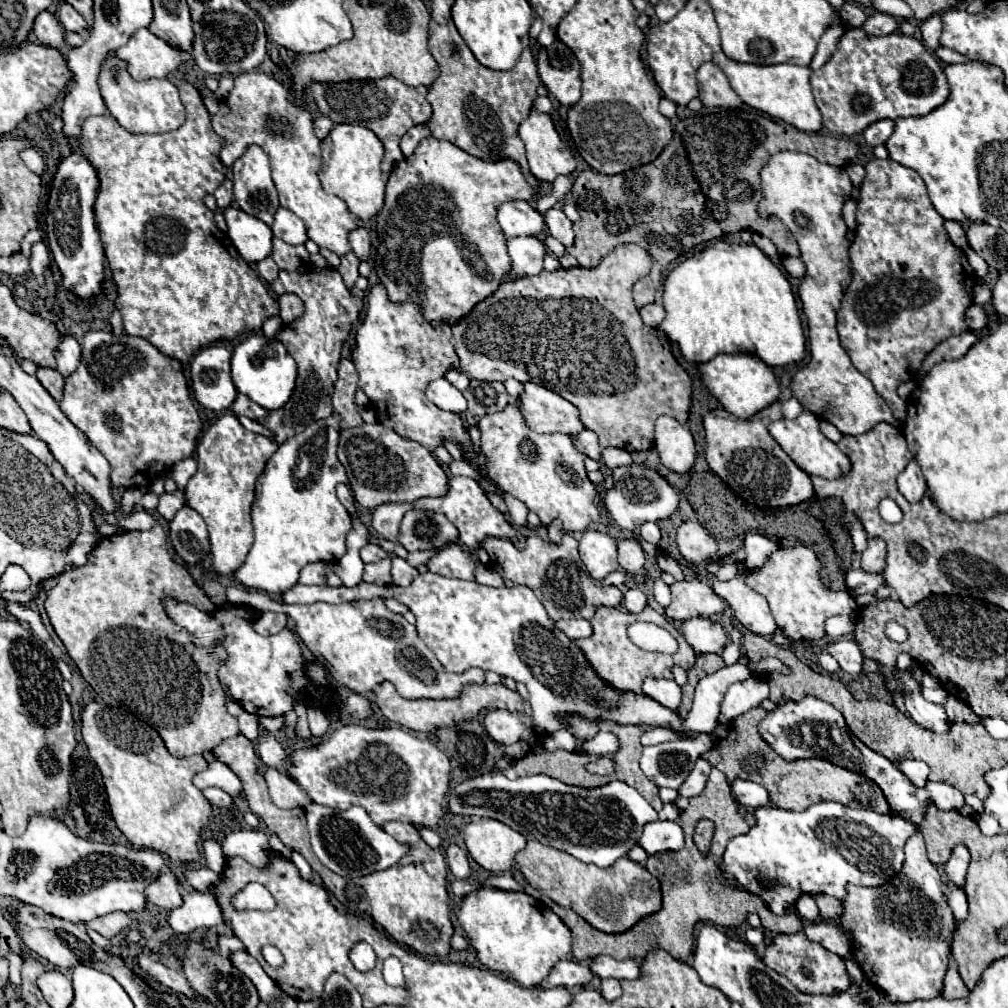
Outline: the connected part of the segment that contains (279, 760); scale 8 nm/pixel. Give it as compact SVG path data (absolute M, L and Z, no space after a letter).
M272 735L260 737L258 739L258 751L260 751L260 759L264 761L264 765L270 765L274 769L284 769L286 753L284 753L284 749L276 737L272 737Z

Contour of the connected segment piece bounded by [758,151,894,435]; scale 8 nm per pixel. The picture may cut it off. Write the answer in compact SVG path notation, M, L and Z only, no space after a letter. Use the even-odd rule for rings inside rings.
M782 151L772 155L762 167L760 185L762 199L758 203L758 213L764 219L778 217L792 231L806 265L806 275L798 291L810 329L810 361L794 373L790 381L792 395L800 401L804 411L832 423L844 435L866 433L882 421L894 423L894 413L874 391L870 379L852 365L836 331L836 311L840 309L844 285L852 279L852 261L848 255L850 241L846 239L848 227L842 219L842 205L852 191L850 177L844 169L820 163L812 155Z

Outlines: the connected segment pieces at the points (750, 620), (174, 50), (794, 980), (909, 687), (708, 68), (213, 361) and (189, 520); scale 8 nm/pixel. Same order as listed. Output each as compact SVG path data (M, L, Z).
M740 567L740 575L736 575L730 581L714 579L712 581L712 589L720 597L728 599L736 619L748 631L752 631L756 635L770 637L778 629L776 621L774 621L772 613L770 613L770 607L768 607L766 599L762 595L756 595L756 591L752 591L750 587L746 587L744 573L746 573L746 567Z
M148 27L136 31L124 47L116 49L116 55L128 63L128 71L134 79L164 79L168 73L192 59L190 51L170 45L168 41L154 35Z
M802 931L796 935L778 935L762 955L764 963L772 967L774 971L780 971L780 975L788 977L788 981L798 987L804 993L826 993L826 995L838 995L850 987L850 979L846 973L846 961L838 955L832 955L826 951L820 943L812 943Z
M910 671L902 675L902 687L904 687L904 691L908 691L904 695L906 711L910 713L910 717L918 725L922 725L922 727L926 727L930 731L936 731L936 733L948 733L950 731L952 723L950 723L944 707L936 705L936 703L930 703L922 695L916 693L918 681L914 679L914 675Z
M704 63L698 73L698 91L700 101L706 107L724 107L724 109L736 109L742 105L742 99L734 93L730 87L728 77L722 73L722 69L714 63Z
M212 345L196 353L190 365L192 393L196 401L212 411L226 411L238 391L230 377L232 353L222 345Z
M184 505L172 521L168 521L170 545L176 557L188 565L200 565L210 553L208 529L200 513Z

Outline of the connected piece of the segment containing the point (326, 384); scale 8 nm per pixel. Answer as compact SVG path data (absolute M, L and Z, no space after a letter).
M306 265L294 273L280 271L278 279L272 283L272 291L276 295L294 293L304 301L302 317L284 325L276 335L280 343L284 343L284 347L288 347L290 355L296 359L298 365L296 389L292 393L292 399L282 409L272 411L262 421L268 429L276 433L274 441L282 443L284 439L304 431L310 423L324 419L332 413L330 397L334 391L334 383L338 379L336 369L340 353L350 331L354 331L358 325L364 305L350 293L350 289L342 281L342 275L336 269L318 269L314 265Z

